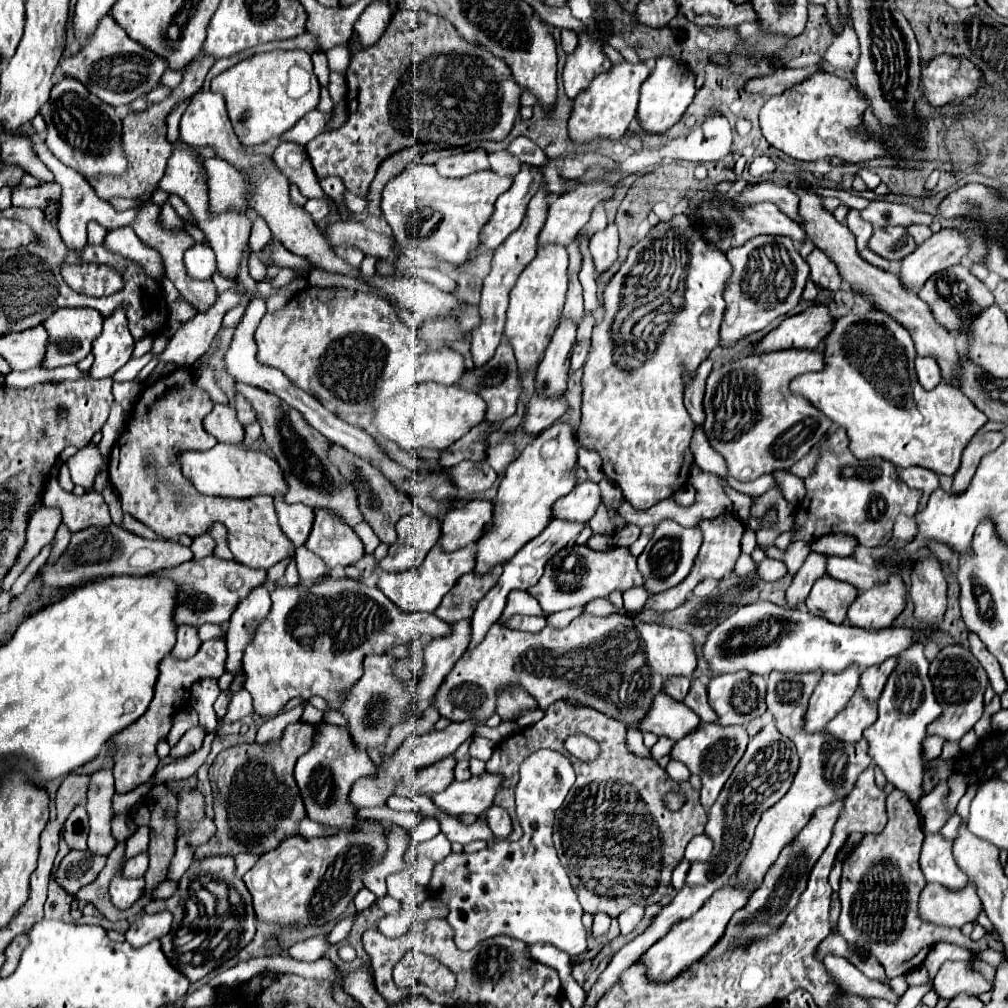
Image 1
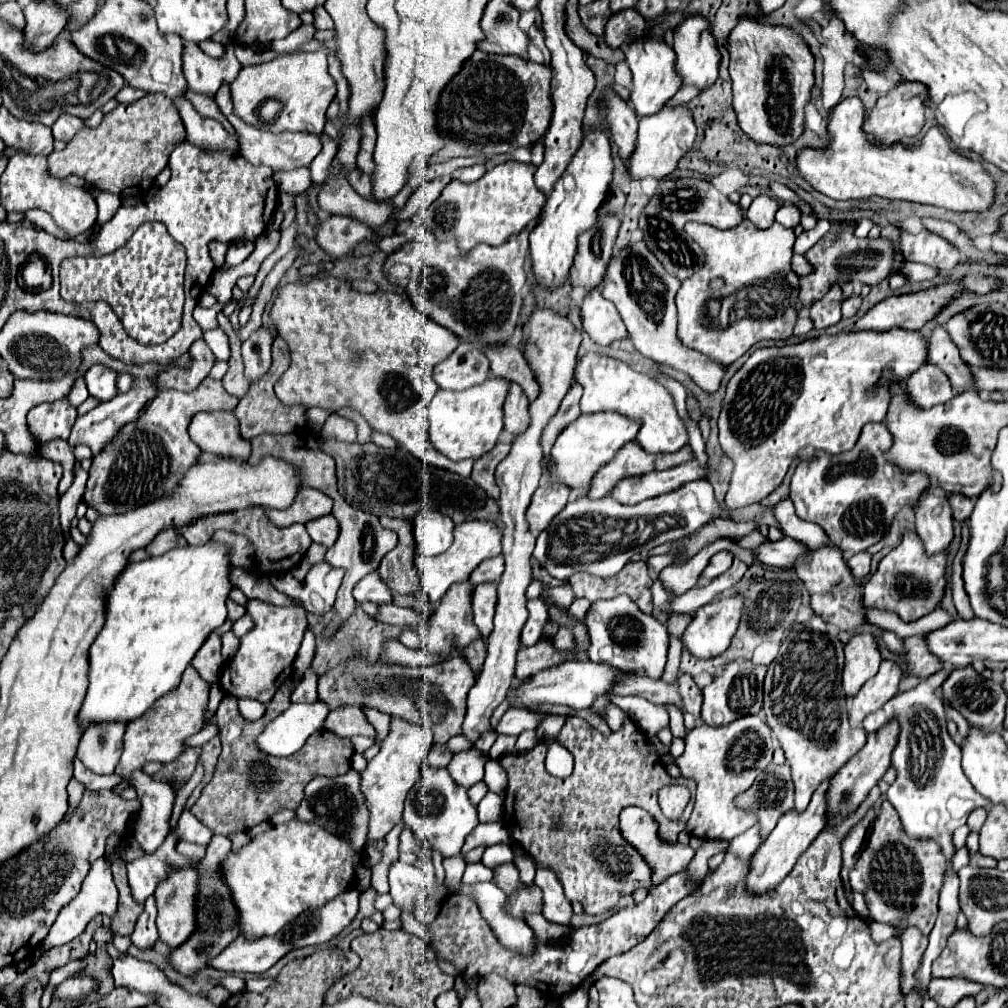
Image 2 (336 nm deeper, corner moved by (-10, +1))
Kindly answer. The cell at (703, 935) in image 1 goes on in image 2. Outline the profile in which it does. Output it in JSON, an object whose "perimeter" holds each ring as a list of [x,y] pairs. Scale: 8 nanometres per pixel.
{"perimeter":[[[828,782],[826,784],[820,784],[818,786],[818,792],[814,792],[808,808],[804,812],[788,812],[786,816],[782,816],[776,824],[776,828],[770,832],[770,836],[760,844],[760,848],[752,854],[750,858],[750,870],[748,870],[748,876],[746,876],[746,888],[750,894],[764,894],[768,892],[770,888],[778,886],[786,876],[788,872],[794,868],[794,864],[798,862],[798,858],[802,856],[802,852],[812,844],[812,840],[822,832],[824,828],[824,822],[826,822],[826,794],[828,790]]]}

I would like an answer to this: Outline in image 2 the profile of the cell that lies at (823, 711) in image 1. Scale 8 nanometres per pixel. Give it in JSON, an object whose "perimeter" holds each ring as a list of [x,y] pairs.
{"perimeter":[[[856,634],[844,646],[844,672],[842,672],[842,688],[848,698],[856,696],[858,690],[870,680],[882,662],[878,644],[872,634]]]}

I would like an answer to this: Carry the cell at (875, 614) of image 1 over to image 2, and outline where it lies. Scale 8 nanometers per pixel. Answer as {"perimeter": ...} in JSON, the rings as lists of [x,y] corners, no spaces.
{"perimeter":[[[904,532],[902,542],[888,552],[872,578],[864,584],[864,606],[896,612],[904,622],[930,614],[942,600],[946,588],[946,552],[944,556],[926,556],[916,532]]]}

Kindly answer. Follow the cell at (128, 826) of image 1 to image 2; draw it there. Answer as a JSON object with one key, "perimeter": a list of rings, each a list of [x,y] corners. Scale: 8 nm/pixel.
{"perimeter":[[[150,896],[144,902],[144,912],[140,914],[134,932],[130,936],[130,940],[138,946],[138,948],[150,948],[156,940],[158,940],[158,932],[156,932],[156,900],[154,896]]]}

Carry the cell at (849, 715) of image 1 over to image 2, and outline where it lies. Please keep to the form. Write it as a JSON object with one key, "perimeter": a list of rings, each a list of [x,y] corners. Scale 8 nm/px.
{"perimeter":[[[884,660],[880,664],[880,670],[874,678],[868,680],[868,684],[864,684],[862,692],[858,692],[858,696],[854,696],[852,700],[852,708],[850,708],[850,726],[862,726],[862,720],[880,710],[890,698],[896,696],[898,692],[898,682],[902,678],[902,668],[896,660]]]}

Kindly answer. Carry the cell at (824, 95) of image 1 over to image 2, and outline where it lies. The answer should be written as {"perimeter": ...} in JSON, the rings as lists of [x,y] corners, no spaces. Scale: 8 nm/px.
{"perimeter":[[[850,96],[840,100],[830,114],[828,144],[822,148],[806,146],[796,154],[796,166],[814,190],[834,198],[870,198],[882,196],[890,200],[910,200],[940,206],[954,212],[980,212],[994,200],[994,182],[990,174],[970,158],[950,148],[938,128],[930,128],[918,146],[878,144],[864,130],[866,108],[860,98]]]}

